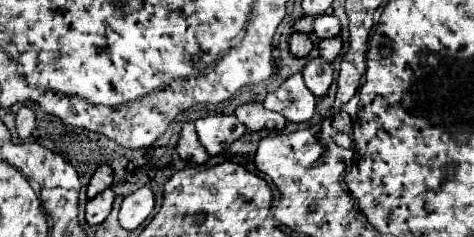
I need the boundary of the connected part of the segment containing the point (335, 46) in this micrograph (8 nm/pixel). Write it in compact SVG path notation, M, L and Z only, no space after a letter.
M335 36L335 38L329 38L329 40L321 40L319 42L319 52L321 52L323 60L333 62L337 58L337 54L341 52L341 38Z

